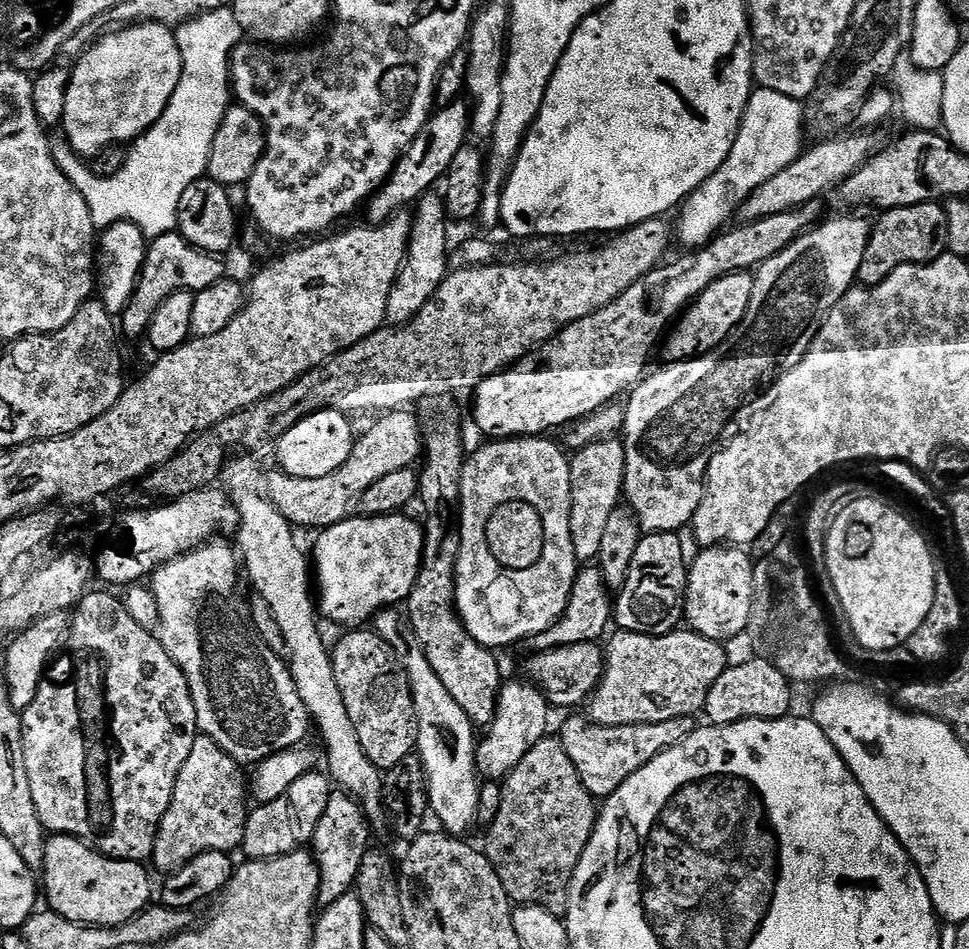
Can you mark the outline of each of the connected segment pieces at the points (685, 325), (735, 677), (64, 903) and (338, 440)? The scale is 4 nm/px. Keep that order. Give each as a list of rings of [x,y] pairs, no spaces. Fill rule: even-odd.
[[[751,271],[732,272],[729,276],[715,280],[701,296],[697,296],[691,307],[675,321],[674,327],[667,333],[665,361],[690,360],[717,348],[736,329],[738,322],[742,322],[746,306],[750,306],[753,279]]]
[[[751,659],[744,660],[741,664],[733,663],[725,668],[722,678],[718,678],[718,682],[714,682],[714,686],[710,686],[710,694],[706,694],[703,711],[703,715],[708,716],[709,725],[737,724],[743,720],[783,720],[791,713],[788,711],[792,708],[793,685],[782,674],[782,670],[775,668],[768,660]]]
[[[52,834],[47,837],[44,846],[42,892],[46,900],[48,896],[47,907],[53,912],[62,914],[62,918],[70,918],[79,924],[118,926],[149,907],[151,900],[148,899],[151,896],[153,899],[154,888],[152,892],[152,884],[148,881],[148,872],[144,867],[139,860],[116,860],[113,856],[106,856],[81,837]]]
[[[324,408],[290,426],[274,445],[279,471],[294,478],[326,478],[326,474],[334,474],[350,458],[354,443],[352,424],[348,420],[351,419],[336,408]]]

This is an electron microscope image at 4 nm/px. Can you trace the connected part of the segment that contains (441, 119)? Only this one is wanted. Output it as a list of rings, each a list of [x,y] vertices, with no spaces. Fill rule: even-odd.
[[[464,102],[449,104],[429,116],[424,129],[417,134],[412,145],[401,155],[392,175],[367,201],[367,223],[372,226],[385,224],[397,212],[415,205],[425,192],[436,186],[436,183],[439,185],[448,175],[448,167],[450,162],[454,162],[454,154],[458,154],[458,150],[464,147],[469,136],[470,108],[467,103],[465,105]]]

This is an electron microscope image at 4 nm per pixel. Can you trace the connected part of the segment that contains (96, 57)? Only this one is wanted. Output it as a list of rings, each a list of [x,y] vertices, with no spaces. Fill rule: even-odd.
[[[141,22],[112,31],[116,32],[108,32],[105,36],[103,33],[95,43],[79,53],[77,60],[80,61],[72,68],[72,81],[66,90],[62,132],[68,138],[68,145],[81,158],[96,156],[111,144],[127,145],[144,135],[154,122],[158,122],[182,78],[182,54],[178,50],[175,31],[169,25]]]

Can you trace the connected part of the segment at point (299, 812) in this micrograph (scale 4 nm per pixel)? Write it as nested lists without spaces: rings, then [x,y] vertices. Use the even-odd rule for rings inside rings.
[[[319,771],[307,772],[282,798],[269,804],[253,807],[248,813],[248,821],[244,827],[243,855],[249,860],[269,860],[282,854],[299,852],[311,841],[316,833],[318,822],[328,805],[330,780],[327,775],[319,776]]]

